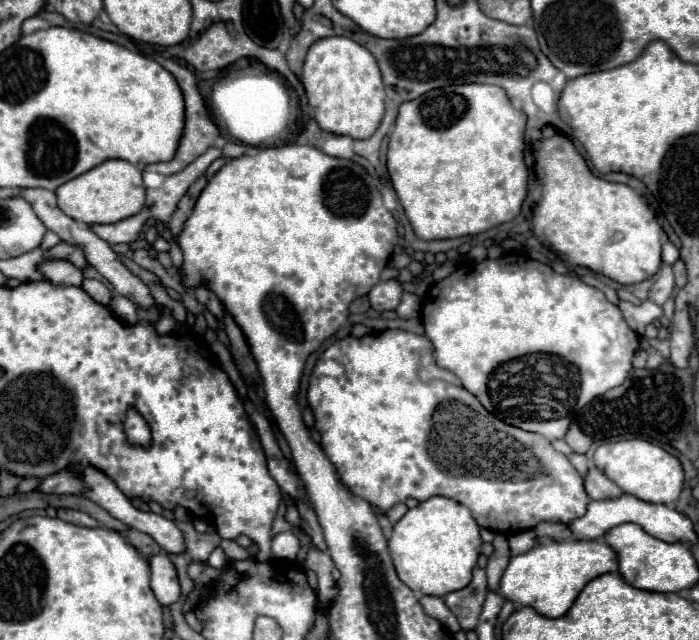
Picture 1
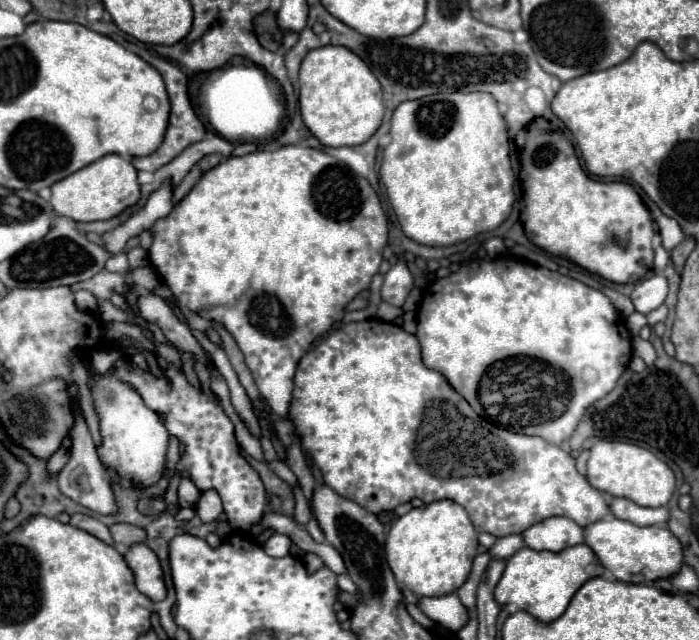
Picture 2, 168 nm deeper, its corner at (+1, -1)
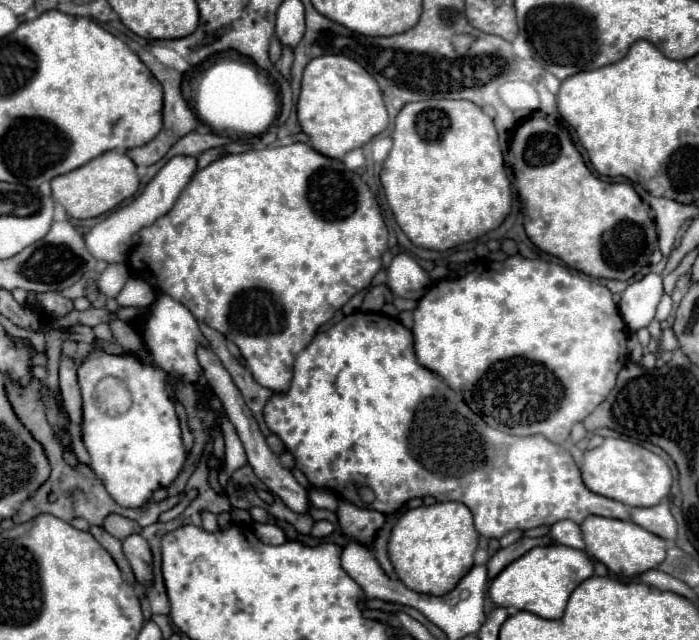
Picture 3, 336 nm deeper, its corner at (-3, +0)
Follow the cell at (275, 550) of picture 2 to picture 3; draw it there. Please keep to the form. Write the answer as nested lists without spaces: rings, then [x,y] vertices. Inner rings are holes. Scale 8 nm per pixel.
[[[254,524],[254,530],[256,530],[256,536],[264,542],[264,544],[284,544],[286,542],[286,536],[282,532],[280,526],[276,524]]]

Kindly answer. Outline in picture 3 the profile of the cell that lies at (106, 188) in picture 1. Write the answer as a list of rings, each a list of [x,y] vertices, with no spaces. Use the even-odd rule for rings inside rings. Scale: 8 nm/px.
[[[110,150],[110,152],[104,152],[102,156],[96,156],[82,168],[76,168],[74,172],[56,176],[50,182],[50,186],[52,186],[52,198],[66,210],[68,216],[94,218],[104,212],[110,212],[122,200],[134,196],[140,186],[140,180],[136,174],[136,164],[126,154]]]

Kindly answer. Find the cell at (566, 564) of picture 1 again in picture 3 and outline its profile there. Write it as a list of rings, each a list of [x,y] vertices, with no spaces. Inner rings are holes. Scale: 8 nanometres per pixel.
[[[562,544],[538,546],[526,552],[524,556],[520,556],[518,560],[514,560],[512,564],[508,564],[490,582],[488,598],[502,608],[514,606],[518,610],[532,612],[540,618],[556,620],[556,618],[562,618],[572,590],[590,576],[594,576],[594,564],[586,552],[574,550]]]

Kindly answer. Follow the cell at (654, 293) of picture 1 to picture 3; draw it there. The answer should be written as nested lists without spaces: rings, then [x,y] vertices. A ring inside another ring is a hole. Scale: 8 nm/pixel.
[[[646,274],[642,280],[628,284],[618,302],[618,312],[632,332],[646,328],[652,322],[662,294],[664,288],[660,274]]]

